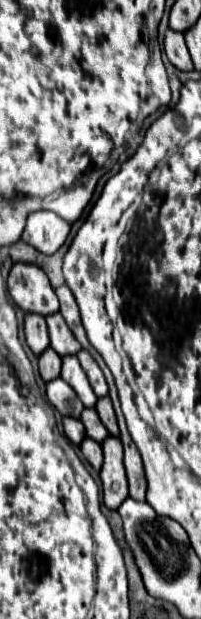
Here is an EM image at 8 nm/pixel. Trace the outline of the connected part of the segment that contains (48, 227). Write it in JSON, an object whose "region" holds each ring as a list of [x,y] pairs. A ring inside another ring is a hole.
{"region":[[[39,210],[29,214],[27,226],[23,230],[23,240],[41,250],[43,254],[55,254],[69,236],[69,222],[53,212]]]}

